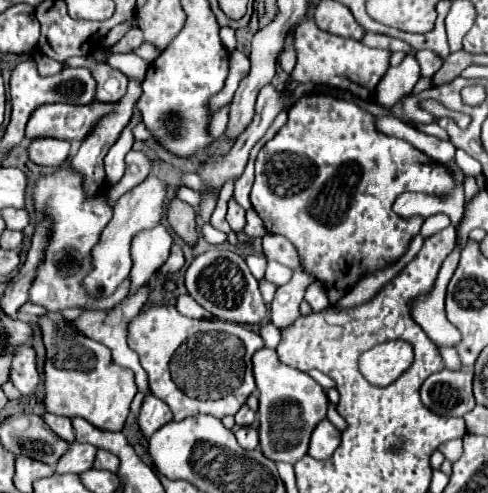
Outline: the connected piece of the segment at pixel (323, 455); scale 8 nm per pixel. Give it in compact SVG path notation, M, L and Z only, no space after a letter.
M322 421L314 433L312 433L312 441L310 441L310 455L314 459L328 459L340 445L340 431L330 423L330 421Z

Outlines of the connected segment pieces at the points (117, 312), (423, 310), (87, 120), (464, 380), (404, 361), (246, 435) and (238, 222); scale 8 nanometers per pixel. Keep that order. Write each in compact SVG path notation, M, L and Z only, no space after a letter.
M142 287L136 295L132 295L130 299L124 299L124 301L118 303L112 311L84 311L78 319L72 321L72 327L76 327L76 331L80 331L84 337L88 337L88 339L92 339L92 341L98 341L98 343L102 343L104 347L108 347L110 353L112 353L114 363L118 363L120 367L128 367L128 369L132 369L134 375L136 375L136 385L138 385L138 389L148 393L150 389L148 389L146 373L142 371L142 365L138 363L138 355L132 353L132 349L130 349L128 343L126 343L128 323L140 313L142 305L146 303L146 297L148 297L148 287Z
M456 241L454 251L446 257L442 264L434 289L412 305L414 321L440 347L454 347L456 343L460 343L460 331L448 321L446 311L444 311L448 283L458 265L458 259L460 259L460 245Z
M94 101L90 105L66 105L52 103L38 107L28 125L26 125L26 141L34 139L62 139L62 141L84 141L96 127L96 123L114 111L114 103Z
M442 369L430 375L420 387L422 403L436 415L462 417L472 411L472 371Z
M388 341L362 353L358 359L358 369L368 383L386 387L412 365L412 359L414 353L410 343Z
M256 427L236 429L236 439L244 449L258 449L258 431L256 431Z
M230 199L228 201L228 215L226 215L226 219L228 219L228 223L230 223L230 229L234 231L234 233L240 233L242 231L242 227L244 227L244 209L234 201L234 199Z

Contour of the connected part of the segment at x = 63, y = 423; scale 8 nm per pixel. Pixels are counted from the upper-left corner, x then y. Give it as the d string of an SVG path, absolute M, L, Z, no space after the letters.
M46 413L46 415L44 415L44 421L46 421L48 427L50 427L56 435L60 435L64 441L70 441L70 443L75 441L75 433L70 418Z

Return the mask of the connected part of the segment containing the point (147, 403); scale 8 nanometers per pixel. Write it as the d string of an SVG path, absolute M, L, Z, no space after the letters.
M148 393L142 403L140 417L138 417L138 425L140 425L140 431L144 433L144 437L150 437L154 431L158 431L168 421L172 421L170 407L162 399Z

